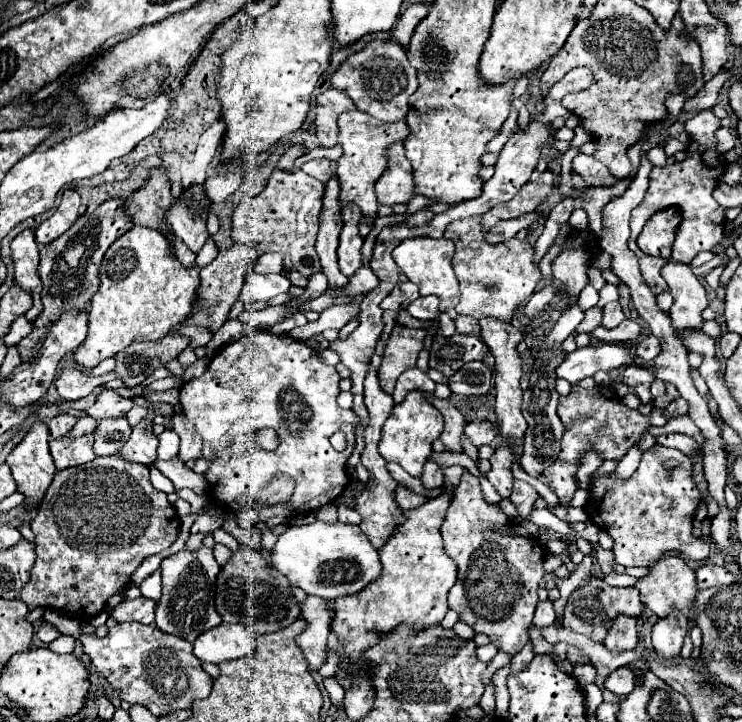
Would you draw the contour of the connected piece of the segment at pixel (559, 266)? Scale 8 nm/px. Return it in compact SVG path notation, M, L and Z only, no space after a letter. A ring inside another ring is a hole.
M567 249L553 261L553 277L565 285L567 305L575 305L581 289L589 283L589 257L583 249Z

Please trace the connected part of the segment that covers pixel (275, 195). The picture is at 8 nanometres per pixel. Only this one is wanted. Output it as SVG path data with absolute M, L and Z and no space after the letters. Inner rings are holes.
M275 169L265 191L257 197L243 199L233 213L231 239L237 243L249 243L257 251L277 251L283 255L285 271L299 271L303 277L311 277L321 271L315 251L319 213L323 209L323 183L315 181L301 169Z

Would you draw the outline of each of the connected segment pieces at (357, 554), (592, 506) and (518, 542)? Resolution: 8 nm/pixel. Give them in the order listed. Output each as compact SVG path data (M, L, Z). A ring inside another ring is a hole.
M315 521L311 525L289 527L271 551L275 569L281 571L289 583L301 587L307 595L317 595L327 601L359 593L381 573L381 561L377 549L367 541L357 525L335 523L327 525Z
M653 445L649 451L643 453L641 465L639 469L633 473L631 479L621 481L615 475L597 475L593 477L591 483L591 499L587 503L587 509L591 513L591 521L605 533L609 533L615 541L613 553L615 553L615 561L623 567L651 567L665 551L677 551L687 559L693 561L705 561L709 557L709 545L703 539L693 537L691 527L693 527L693 517L695 511L701 503L699 497L699 489L695 487L693 479L691 479L691 459L687 455L683 455L677 449L669 449L663 445ZM667 459L677 459L679 465L677 469L673 469L673 473L669 473L665 469L665 461Z
M463 473L461 481L451 499L447 517L441 527L441 535L445 541L445 553L457 563L457 583L449 591L449 609L457 611L459 619L471 625L477 633L485 633L491 643L509 655L515 655L529 641L529 629L533 627L533 613L537 607L537 589L543 579L543 561L545 547L537 539L527 537L511 537L499 529L507 527L509 519L501 511L499 505L491 505L483 499L479 479L471 473Z

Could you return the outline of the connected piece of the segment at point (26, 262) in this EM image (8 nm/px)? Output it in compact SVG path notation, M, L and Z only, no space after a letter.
M27 229L27 231L19 233L11 243L11 251L13 251L13 263L15 263L15 283L21 285L25 291L29 291L33 297L33 307L25 313L27 321L33 323L37 319L37 315L43 311L41 279L37 273L39 245L33 237L33 231Z

